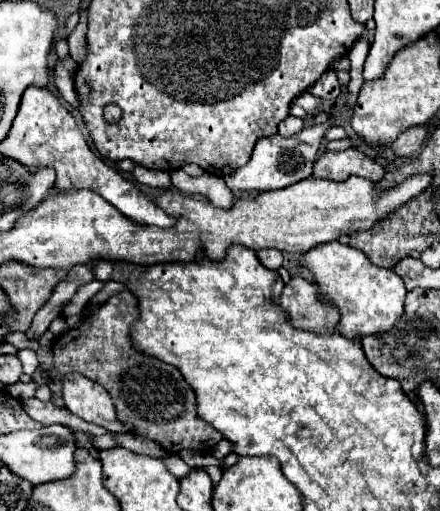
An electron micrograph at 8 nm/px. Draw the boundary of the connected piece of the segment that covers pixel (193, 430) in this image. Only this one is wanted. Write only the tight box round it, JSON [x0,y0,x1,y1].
[52,290,224,454]

